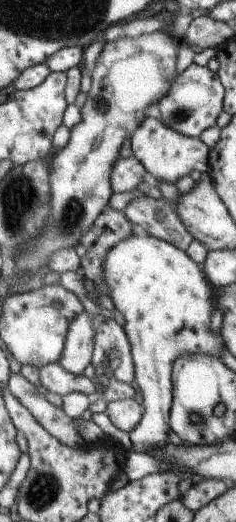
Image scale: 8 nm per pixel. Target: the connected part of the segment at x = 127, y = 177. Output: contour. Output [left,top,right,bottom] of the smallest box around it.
[110,156,149,193]

